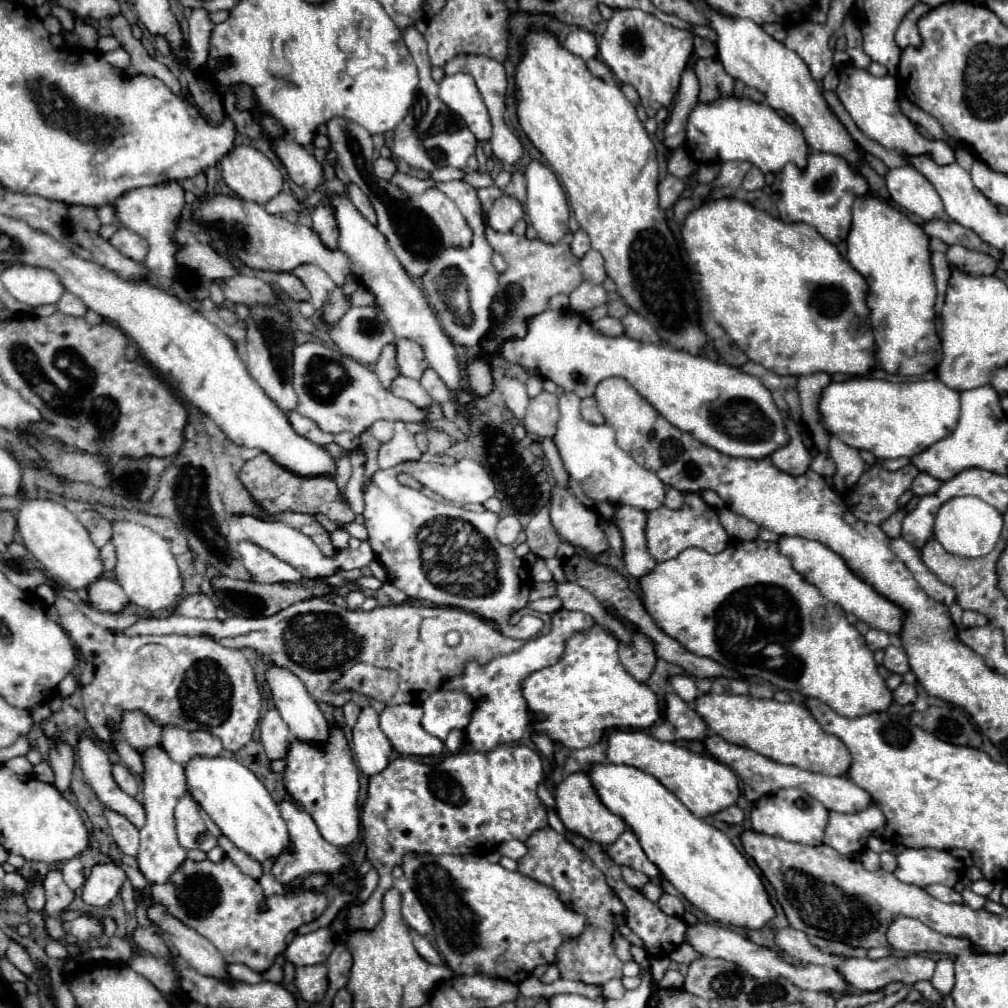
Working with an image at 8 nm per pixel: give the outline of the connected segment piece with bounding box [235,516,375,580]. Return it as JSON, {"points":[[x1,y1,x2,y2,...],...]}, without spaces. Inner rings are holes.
{"points":[[235,516,235,522,241,526,241,530,245,532,245,538,251,540,253,544,273,552,273,556,277,556,279,560,287,562,289,566,293,566,295,570,301,572,303,578,325,578,325,576,331,576,339,570,353,570,353,568,363,568,367,566,375,554,369,546,369,542,361,542,361,546,357,550,341,550,341,552,335,552,333,556,323,556,323,552,313,544,313,540,309,536,305,536,303,532,283,524,283,522,265,522,265,520,259,520,259,518,253,518,253,516]]}

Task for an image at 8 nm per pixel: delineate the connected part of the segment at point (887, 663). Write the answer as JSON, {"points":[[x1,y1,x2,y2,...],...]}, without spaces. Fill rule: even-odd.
{"points":[[891,644,887,650,885,650,885,658,883,658,883,666,895,674,905,674,909,672,909,660,907,660,907,654,903,652,901,646,897,644]]}

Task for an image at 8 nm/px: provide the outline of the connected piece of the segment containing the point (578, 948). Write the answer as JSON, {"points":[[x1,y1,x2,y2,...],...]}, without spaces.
{"points":[[541,828,533,832,527,842,527,854,517,860,519,872,537,880,539,884,551,886,563,904,567,904,573,912,585,916,585,930,577,938,565,940,557,948,555,966,559,968,561,978,577,980,583,984,603,986,615,976,621,976,623,962,615,956,613,948,613,932,617,930,613,918,625,918,625,904,617,898,617,894,605,882,605,874,581,852,577,850,563,834,557,834,553,828]]}

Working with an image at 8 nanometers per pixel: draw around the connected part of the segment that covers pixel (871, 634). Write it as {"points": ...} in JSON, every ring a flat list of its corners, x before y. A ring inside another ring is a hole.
{"points":[[871,628,865,634,865,640,867,640,867,646,871,650,883,650,883,648,887,648,893,642,893,638,887,632,881,632,881,630,875,630,875,628]]}

